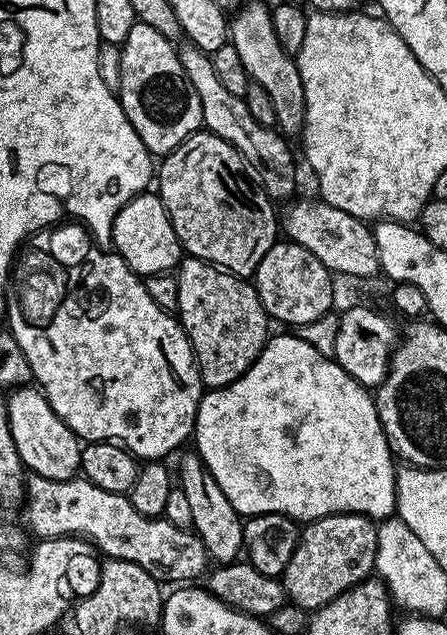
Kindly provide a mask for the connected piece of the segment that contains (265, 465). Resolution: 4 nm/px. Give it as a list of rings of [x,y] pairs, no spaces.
[[[288,333],[292,335],[276,335],[273,334],[265,343],[262,353],[250,365],[250,369],[240,379],[235,379],[229,387],[218,387],[209,390],[207,394],[201,398],[200,408],[196,414],[196,429],[194,432],[195,450],[198,452],[202,462],[208,466],[208,472],[214,477],[214,481],[218,481],[218,485],[222,485],[222,493],[226,493],[226,497],[230,501],[230,505],[234,505],[234,509],[241,517],[250,515],[265,515],[266,513],[278,513],[279,515],[289,515],[290,518],[297,521],[311,521],[313,519],[321,519],[327,515],[342,515],[351,513],[353,515],[366,515],[373,521],[381,521],[391,518],[396,515],[396,473],[398,470],[397,464],[392,464],[394,460],[394,452],[388,446],[388,438],[384,432],[384,426],[380,424],[380,414],[376,411],[376,400],[370,394],[369,388],[363,387],[358,381],[354,381],[354,377],[350,377],[350,373],[346,373],[346,369],[342,369],[336,364],[335,358],[318,353],[318,349],[314,349],[314,345],[310,345],[306,340],[300,338],[299,334]]]

